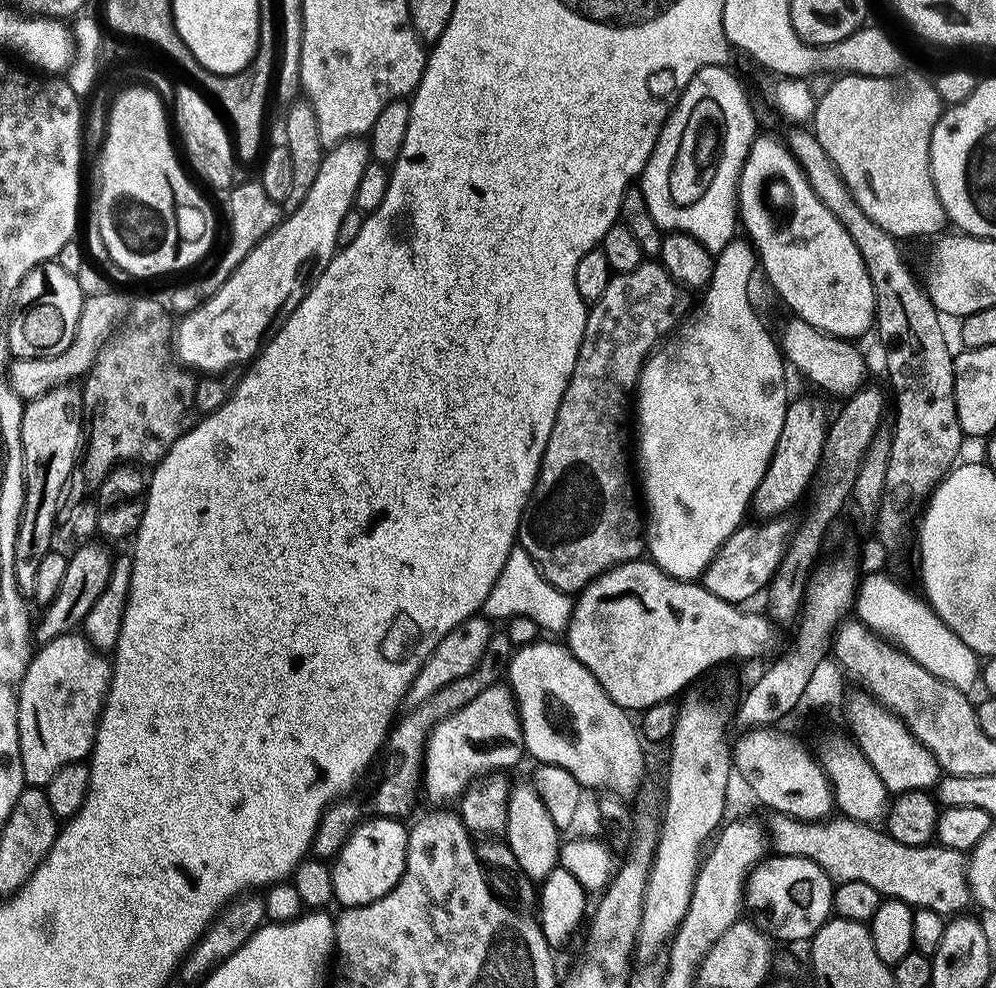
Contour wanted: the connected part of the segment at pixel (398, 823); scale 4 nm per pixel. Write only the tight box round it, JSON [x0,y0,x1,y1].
[330,815,408,908]

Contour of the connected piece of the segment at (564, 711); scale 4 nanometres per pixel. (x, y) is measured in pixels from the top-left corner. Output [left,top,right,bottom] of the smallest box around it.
[506,640,644,798]

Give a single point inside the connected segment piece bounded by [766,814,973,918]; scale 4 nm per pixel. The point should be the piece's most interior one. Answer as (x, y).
(932, 877)

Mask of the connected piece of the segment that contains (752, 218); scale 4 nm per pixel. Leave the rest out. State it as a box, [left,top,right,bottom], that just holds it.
[736,135,876,338]

